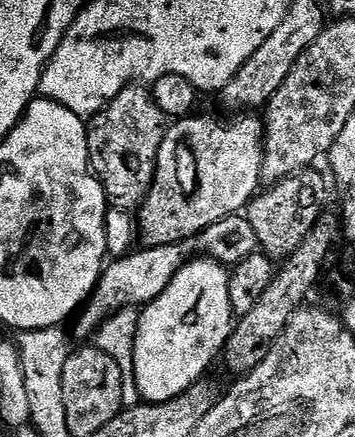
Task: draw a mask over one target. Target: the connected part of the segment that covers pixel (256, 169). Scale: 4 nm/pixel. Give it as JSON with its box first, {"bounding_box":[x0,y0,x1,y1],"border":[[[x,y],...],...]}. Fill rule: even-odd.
{"bounding_box":[136,116,263,247],"border":[[[230,116],[227,122],[217,122],[198,117],[177,119],[160,144],[154,182],[136,211],[136,234],[143,247],[183,242],[224,216],[243,213],[263,185],[263,119]]]}

